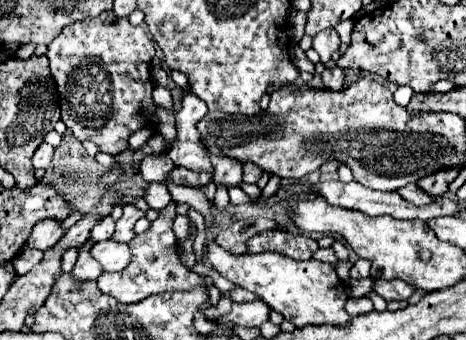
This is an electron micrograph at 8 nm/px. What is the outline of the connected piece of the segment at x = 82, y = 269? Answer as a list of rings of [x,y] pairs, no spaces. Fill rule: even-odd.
[[[87,242],[85,244],[85,248],[79,252],[79,258],[77,258],[77,264],[73,266],[73,270],[71,270],[71,276],[75,276],[77,280],[83,280],[83,282],[87,282],[87,280],[97,280],[99,278],[99,274],[103,272],[101,270],[101,266],[91,258],[91,254],[89,254],[89,248],[93,246],[93,242]]]

